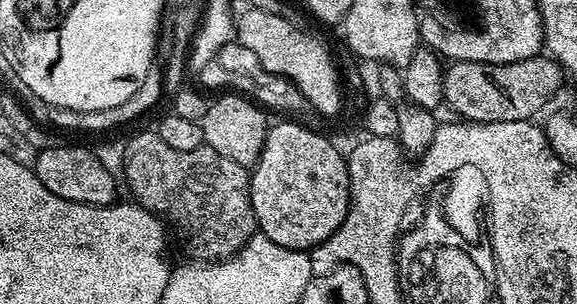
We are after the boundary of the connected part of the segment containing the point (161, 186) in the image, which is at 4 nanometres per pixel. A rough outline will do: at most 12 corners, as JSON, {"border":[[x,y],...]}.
{"border":[[127,141],[131,196],[230,259],[256,233],[250,171],[205,145]]}

